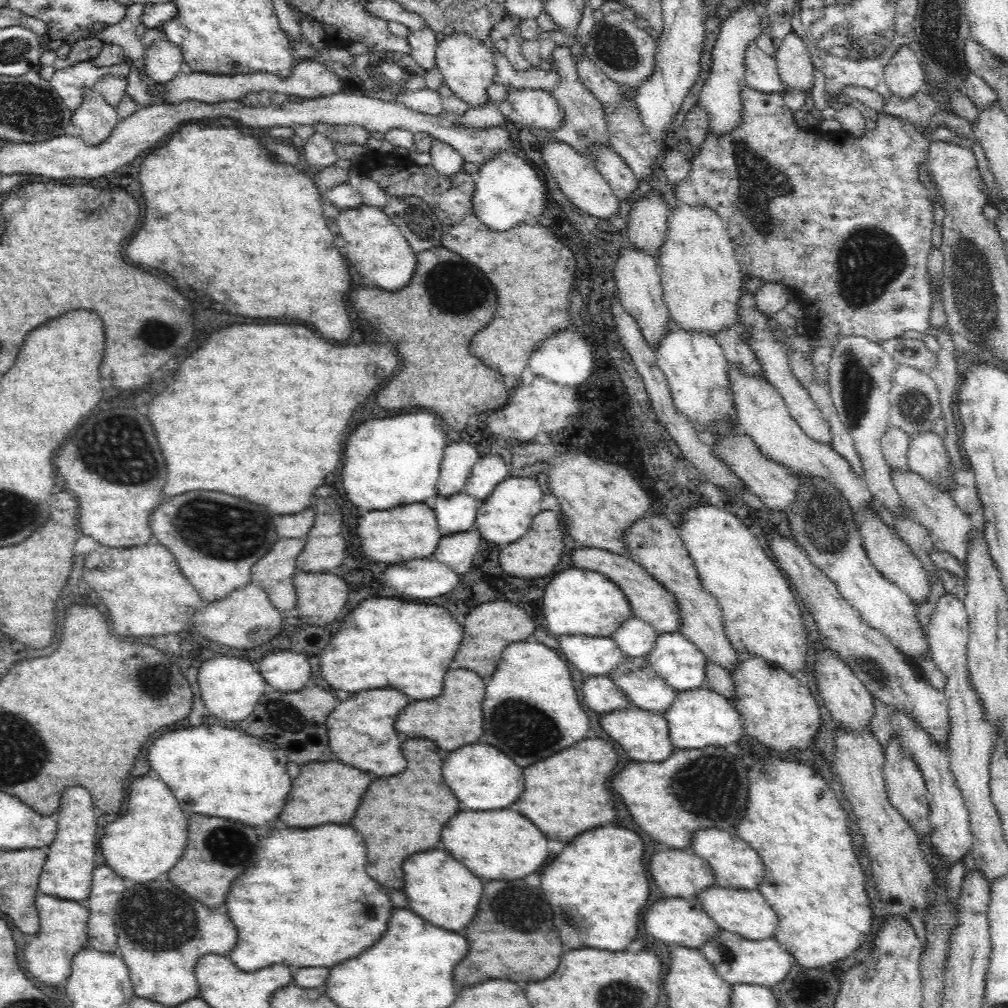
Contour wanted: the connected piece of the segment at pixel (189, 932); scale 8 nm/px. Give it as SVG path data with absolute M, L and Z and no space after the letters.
M164 874L158 880L135 884L134 888L126 889L115 908L113 919L117 932L117 953L127 964L134 994L164 1006L175 1007L199 996L195 966L196 960L201 958L202 954L224 956L236 946L236 928L232 926L226 908L218 906L210 910L202 906L198 900L190 898L180 888L170 884Z

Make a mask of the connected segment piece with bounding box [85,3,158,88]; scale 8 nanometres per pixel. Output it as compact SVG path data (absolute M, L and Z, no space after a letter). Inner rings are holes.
M140 3L131 4L128 8L128 14L118 24L108 25L103 29L86 30L86 38L96 37L100 39L103 44L115 44L122 47L125 59L133 60L139 72L141 72L141 81L147 86L155 86L158 88L158 83L146 76L144 67L142 67L142 58L144 58L145 48L141 43L141 39L136 35L136 28L140 24L140 17L142 17L144 5Z

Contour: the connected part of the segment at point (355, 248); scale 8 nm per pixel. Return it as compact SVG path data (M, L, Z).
M364 203L354 208L340 208L331 226L338 228L346 240L341 250L348 264L354 266L366 280L392 293L405 288L416 268L416 254L398 226L382 209Z

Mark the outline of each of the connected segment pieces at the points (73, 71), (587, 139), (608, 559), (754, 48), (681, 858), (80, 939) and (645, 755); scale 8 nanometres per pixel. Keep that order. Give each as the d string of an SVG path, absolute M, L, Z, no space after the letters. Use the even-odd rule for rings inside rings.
M90 61L81 62L56 70L49 83L62 102L73 111L82 102L84 88L93 88L96 80L106 74L127 78L128 70L128 63L125 61L109 67L94 67Z
M556 45L548 61L551 70L558 75L558 84L554 86L551 93L559 102L558 106L564 114L564 120L561 124L562 128L560 128L558 132L552 132L552 136L554 136L556 140L562 140L562 142L573 146L580 154L591 160L590 153L588 153L588 146L590 146L590 144L594 144L594 142L605 144L605 146L609 144L602 103L590 93L581 81L577 71L577 62L572 59L568 46Z
M586 546L572 550L572 554L569 554L569 556L572 558L576 568L584 568L606 575L612 582L616 583L622 589L626 600L629 602L630 614L651 624L656 634L678 631L680 627L680 613L678 613L676 600L674 600L669 590L666 590L661 583L656 581L637 562L634 562L624 554L616 554L602 548Z
M748 42L742 65L745 84L751 89L767 94L786 92L786 85L776 70L775 57L764 53L756 43Z
M689 850L656 852L650 874L668 898L695 898L714 883L710 865Z
M37 891L35 906L39 918L38 932L34 939L24 948L24 960L28 972L44 982L44 984L58 984L65 982L70 976L70 964L74 954L88 945L85 925L88 910L84 903L62 900L58 897Z
M634 706L618 708L612 710L610 714L604 714L600 718L600 726L614 742L618 742L624 748L628 758L636 762L662 762L672 754L674 749L670 743L668 724L663 713L654 713Z

